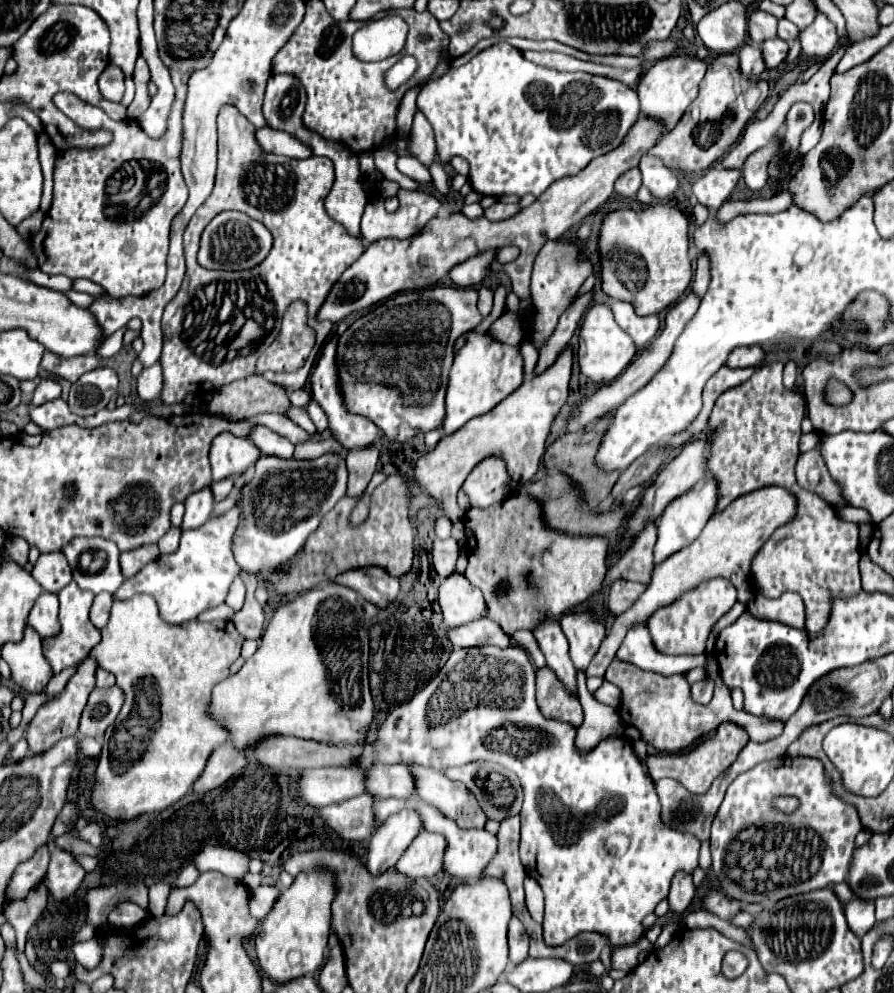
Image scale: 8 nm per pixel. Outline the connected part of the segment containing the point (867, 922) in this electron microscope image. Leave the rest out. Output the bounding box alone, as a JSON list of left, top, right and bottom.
[845,897,875,937]

